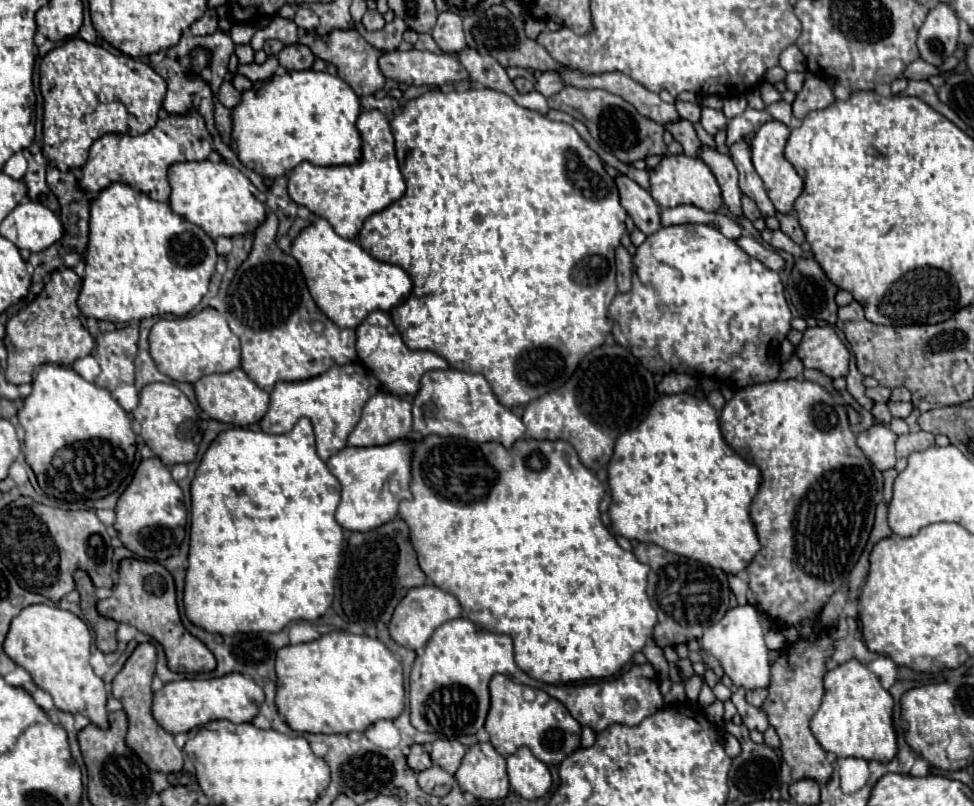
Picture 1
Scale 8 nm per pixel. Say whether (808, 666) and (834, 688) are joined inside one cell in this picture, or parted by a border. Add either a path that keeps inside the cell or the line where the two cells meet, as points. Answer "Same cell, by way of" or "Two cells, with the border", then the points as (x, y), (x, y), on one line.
Two cells, with the border (828, 671), (823, 679), (823, 700), (819, 710), (811, 719), (810, 728), (819, 745), (829, 756)

